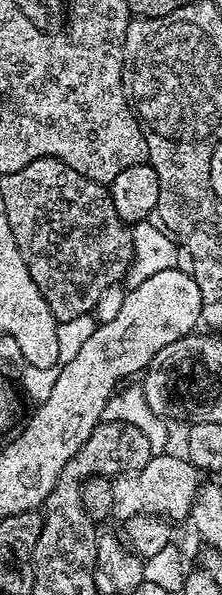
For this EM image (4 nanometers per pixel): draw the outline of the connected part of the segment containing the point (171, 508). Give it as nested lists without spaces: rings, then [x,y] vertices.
[[[154,453],[153,459],[143,469],[118,477],[113,482],[114,519],[128,520],[137,514],[155,514],[164,516],[170,523],[178,524],[189,518],[195,496],[203,486],[203,474],[188,457],[176,458],[169,453]]]

